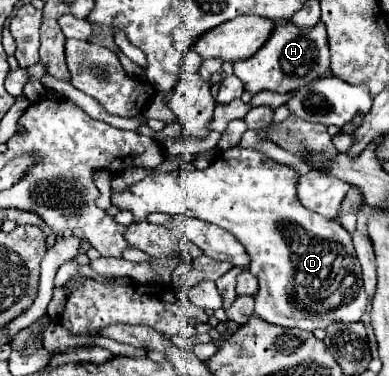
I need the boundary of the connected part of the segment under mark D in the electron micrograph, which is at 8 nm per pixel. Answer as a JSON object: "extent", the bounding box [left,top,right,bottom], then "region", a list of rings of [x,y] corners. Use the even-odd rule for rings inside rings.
{"extent":[110,147,370,331],"region":[[[232,147],[222,151],[214,163],[204,171],[184,171],[174,169],[160,175],[146,177],[138,183],[132,183],[128,189],[116,193],[112,191],[110,199],[122,211],[130,211],[134,221],[146,219],[150,213],[168,213],[168,215],[188,215],[212,225],[218,225],[230,231],[248,251],[252,263],[250,273],[258,277],[258,293],[254,313],[266,323],[280,327],[298,327],[314,331],[326,327],[328,323],[356,323],[370,303],[362,279],[358,259],[352,255],[352,235],[336,221],[328,221],[318,213],[308,211],[296,197],[296,171],[268,159],[256,149]]]}

